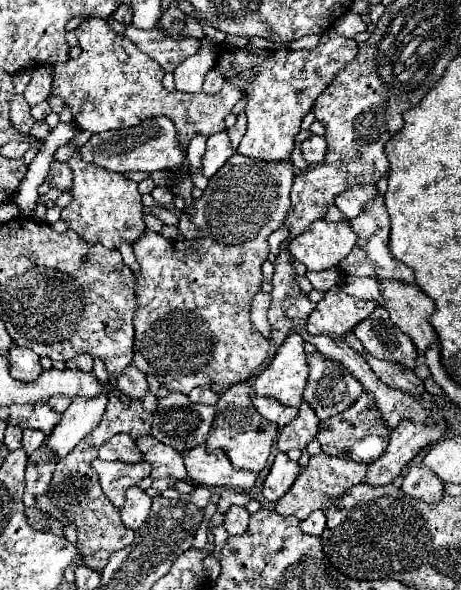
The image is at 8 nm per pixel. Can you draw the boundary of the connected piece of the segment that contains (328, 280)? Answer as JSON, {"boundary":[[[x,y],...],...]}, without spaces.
{"boundary":[[[330,268],[330,270],[324,270],[324,272],[306,272],[306,278],[314,286],[314,290],[328,292],[330,288],[334,288],[340,282],[340,270]]]}

